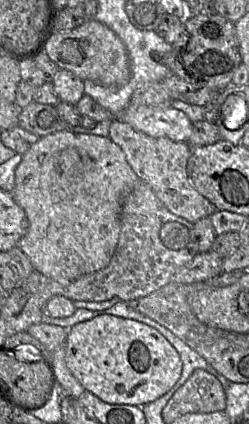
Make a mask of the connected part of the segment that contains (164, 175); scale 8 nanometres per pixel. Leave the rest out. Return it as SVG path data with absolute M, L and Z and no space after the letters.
M115 118L111 121L108 137L121 147L135 174L152 188L171 213L195 223L203 217L211 216L217 210L189 180L187 162L192 146L188 142L176 142L167 137L152 137L134 129L122 119Z

